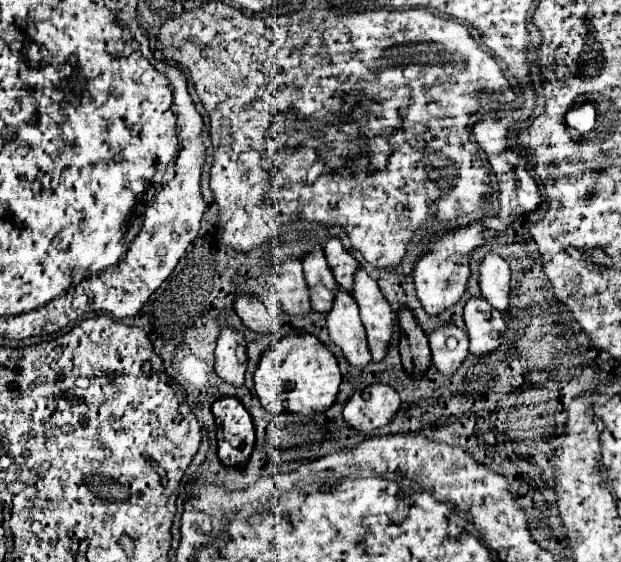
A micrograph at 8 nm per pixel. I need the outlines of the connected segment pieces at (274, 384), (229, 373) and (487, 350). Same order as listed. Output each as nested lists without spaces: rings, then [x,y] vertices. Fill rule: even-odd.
[[[291,334],[267,348],[255,370],[255,390],[259,402],[271,414],[309,416],[325,412],[337,400],[341,372],[337,358],[311,334]]]
[[[221,328],[221,336],[215,348],[215,372],[219,378],[233,386],[243,386],[247,364],[241,364],[239,352],[245,352],[245,338],[235,330]]]
[[[473,298],[465,306],[465,326],[469,334],[469,352],[475,358],[489,356],[501,346],[501,338],[507,332],[507,324],[499,310],[493,310],[483,298]]]

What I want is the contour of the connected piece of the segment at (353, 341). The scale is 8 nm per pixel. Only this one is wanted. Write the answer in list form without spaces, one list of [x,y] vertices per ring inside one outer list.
[[[341,286],[337,288],[333,310],[327,314],[327,328],[329,328],[331,342],[341,348],[345,360],[353,368],[361,370],[371,362],[367,336],[359,318],[357,302],[353,300],[353,296],[343,292]]]

